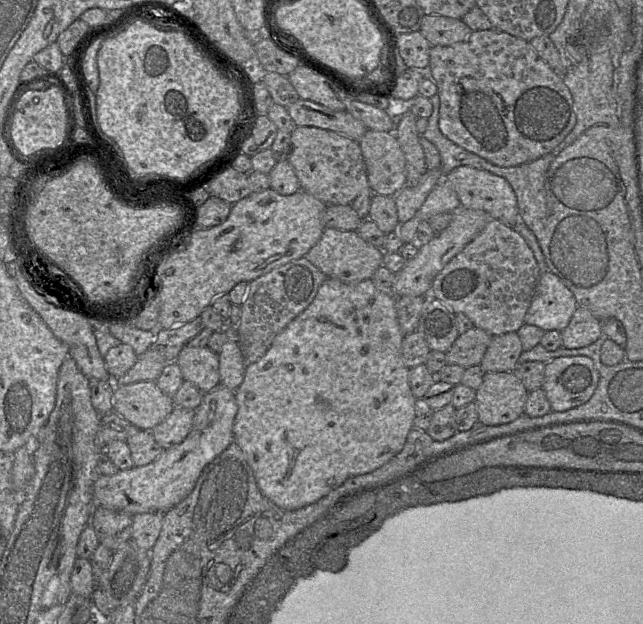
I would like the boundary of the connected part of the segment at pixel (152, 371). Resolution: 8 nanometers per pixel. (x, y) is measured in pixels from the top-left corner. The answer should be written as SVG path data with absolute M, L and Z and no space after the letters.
M147 349L133 367L118 379L112 379L114 385L127 385L138 381L156 381L166 365L163 355L157 350Z

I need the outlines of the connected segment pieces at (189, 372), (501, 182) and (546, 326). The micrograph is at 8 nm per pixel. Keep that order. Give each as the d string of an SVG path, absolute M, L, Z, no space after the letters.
M184 346L176 360L183 378L207 393L220 384L219 356L207 346Z
M470 166L456 167L444 175L446 175L446 180L448 180L455 190L461 206L471 210L484 211L493 219L499 220L509 226L513 226L520 221L516 195L510 184L503 177Z
M547 271L539 277L535 295L525 315L524 324L537 326L543 331L561 332L568 326L577 306L573 293L555 274Z

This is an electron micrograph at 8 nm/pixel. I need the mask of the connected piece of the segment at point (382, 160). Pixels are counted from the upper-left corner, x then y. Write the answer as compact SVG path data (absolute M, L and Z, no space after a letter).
M367 130L359 144L372 192L395 196L406 186L406 160L395 134Z

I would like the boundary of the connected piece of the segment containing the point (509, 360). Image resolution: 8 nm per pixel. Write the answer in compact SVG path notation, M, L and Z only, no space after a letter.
M516 332L492 336L479 366L484 372L510 372L518 366L522 343Z

